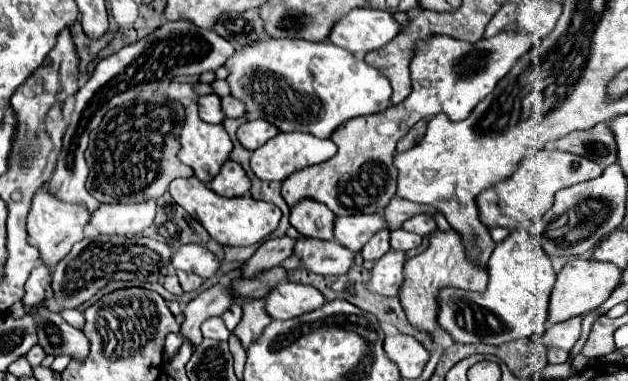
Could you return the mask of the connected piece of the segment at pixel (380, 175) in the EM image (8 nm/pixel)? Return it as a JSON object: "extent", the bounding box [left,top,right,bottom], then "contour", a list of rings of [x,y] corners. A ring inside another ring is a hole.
{"extent":[281,29,533,217],"contour":[[[505,29],[491,39],[481,39],[479,43],[467,43],[449,37],[435,37],[427,43],[419,43],[419,55],[415,55],[411,61],[413,91],[409,99],[389,107],[383,111],[383,115],[351,119],[351,123],[339,127],[339,131],[335,131],[331,137],[339,149],[337,155],[319,167],[305,167],[303,171],[291,175],[291,179],[285,179],[281,185],[283,199],[289,207],[301,199],[315,199],[327,205],[337,217],[385,209],[395,195],[397,171],[393,167],[393,153],[397,141],[405,137],[417,121],[439,113],[445,113],[451,121],[467,119],[475,105],[495,89],[499,79],[503,79],[515,61],[531,47],[533,43],[523,29]]]}

